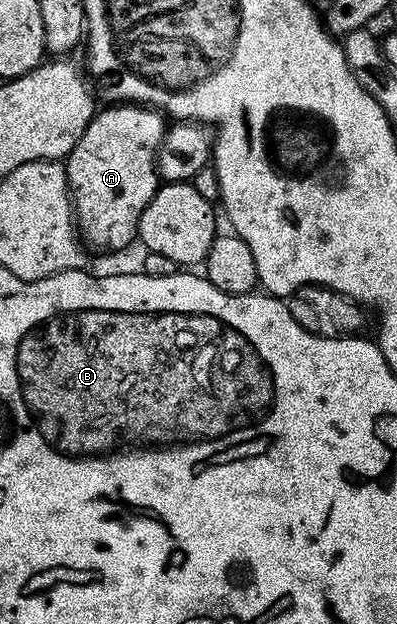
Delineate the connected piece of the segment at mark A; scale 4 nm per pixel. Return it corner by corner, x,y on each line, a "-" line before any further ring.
118,102
95,115
80,142
76,142
70,155
65,157
76,224
81,239
89,247
91,244
94,248
126,248
135,243
142,212
160,187
156,149
167,127
161,111
141,104

